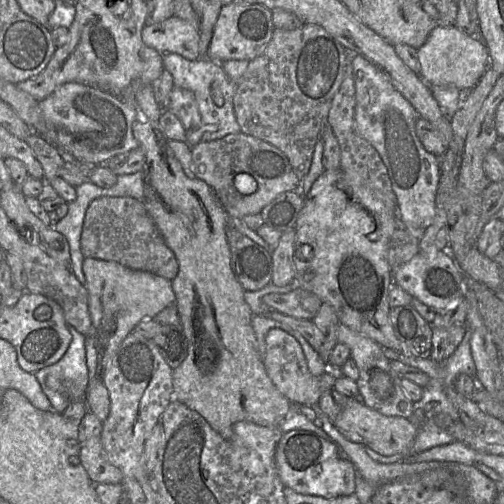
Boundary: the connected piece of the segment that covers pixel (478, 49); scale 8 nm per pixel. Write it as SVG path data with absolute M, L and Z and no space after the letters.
M455 26L437 27L417 50L420 63L419 76L429 85L453 85L458 89L473 89L490 67L490 55L485 43L469 37Z

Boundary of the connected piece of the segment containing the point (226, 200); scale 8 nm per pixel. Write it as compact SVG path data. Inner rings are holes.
M243 132L210 142L201 141L191 151L195 178L211 187L233 221L259 214L279 194L296 190L302 183L282 151Z

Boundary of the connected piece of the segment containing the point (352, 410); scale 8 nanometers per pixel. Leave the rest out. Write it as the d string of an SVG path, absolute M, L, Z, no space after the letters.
M347 398L333 424L346 439L362 444L364 447L368 446L384 456L395 454L411 456L417 433L416 426L408 419L383 415L364 405L359 398Z

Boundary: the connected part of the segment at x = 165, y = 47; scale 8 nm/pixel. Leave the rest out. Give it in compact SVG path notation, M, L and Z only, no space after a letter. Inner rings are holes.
M175 15L160 23L146 24L142 39L161 54L173 52L189 60L200 58L198 28Z

